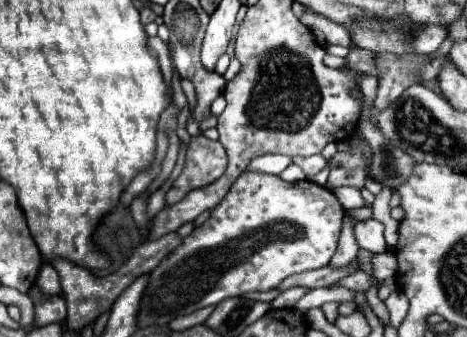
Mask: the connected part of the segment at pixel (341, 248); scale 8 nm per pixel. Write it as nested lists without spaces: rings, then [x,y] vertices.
[[[346,213],[344,215],[344,221],[342,221],[342,235],[340,235],[340,243],[338,243],[338,249],[332,257],[332,265],[336,267],[346,267],[356,255],[358,255],[358,243],[354,239],[354,225],[356,221]]]

